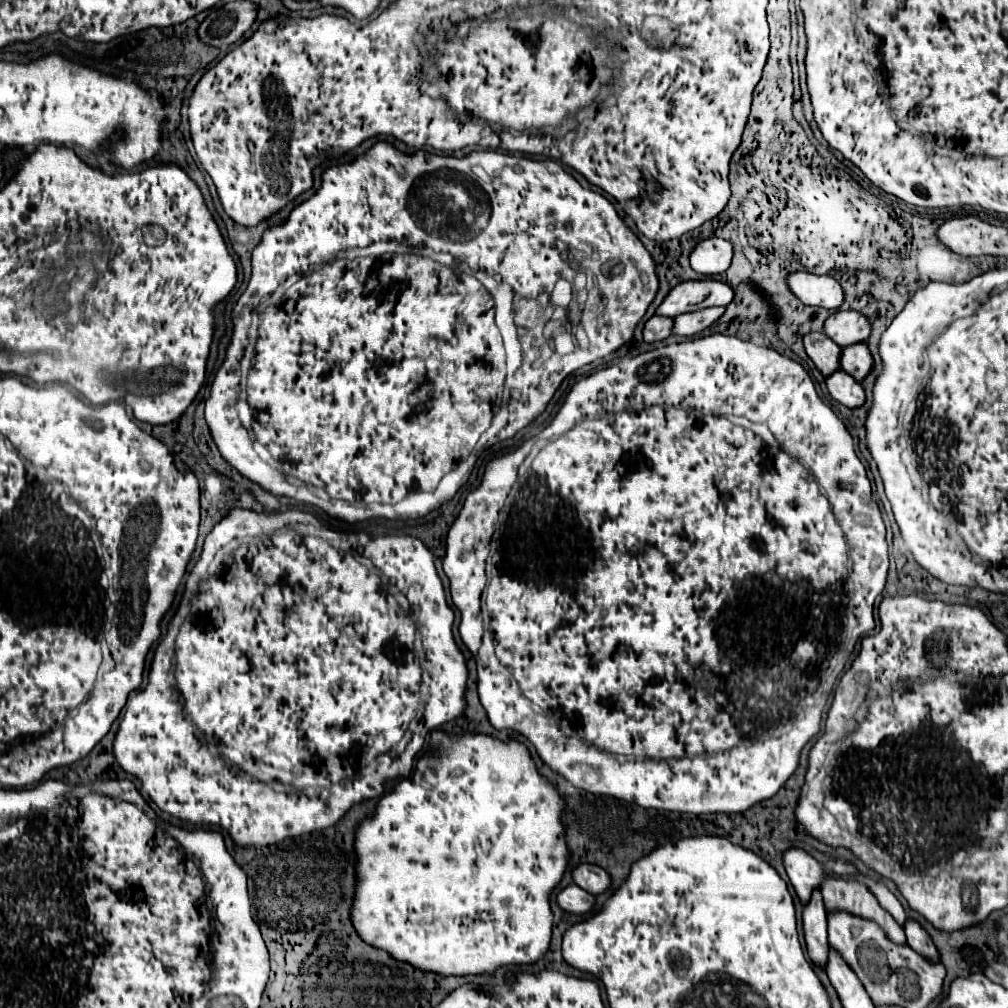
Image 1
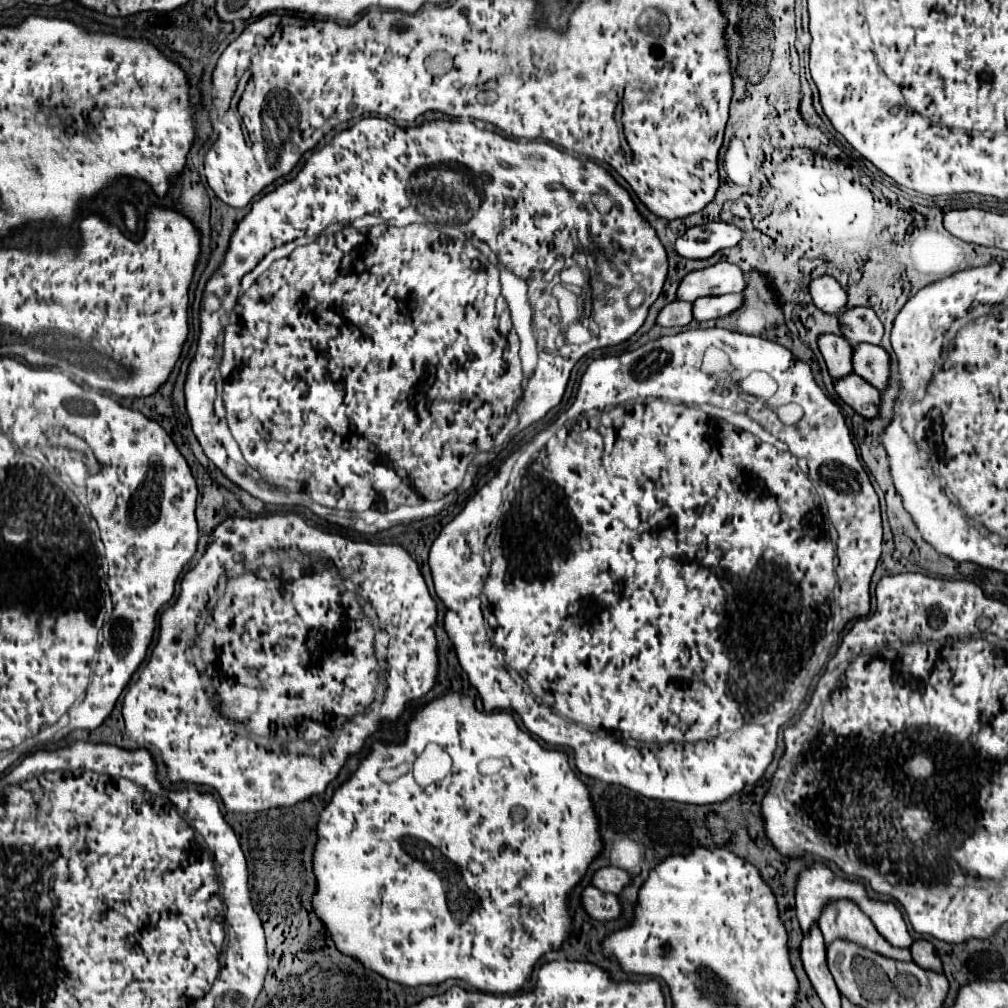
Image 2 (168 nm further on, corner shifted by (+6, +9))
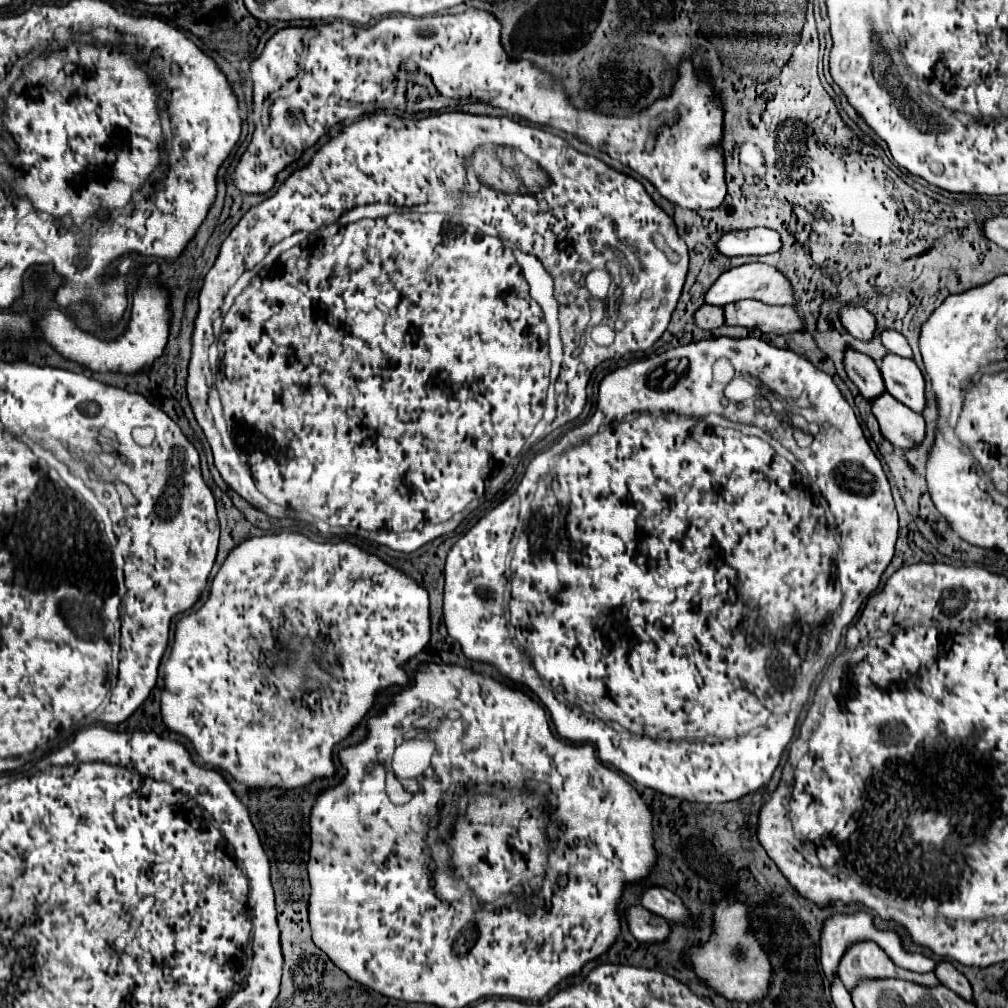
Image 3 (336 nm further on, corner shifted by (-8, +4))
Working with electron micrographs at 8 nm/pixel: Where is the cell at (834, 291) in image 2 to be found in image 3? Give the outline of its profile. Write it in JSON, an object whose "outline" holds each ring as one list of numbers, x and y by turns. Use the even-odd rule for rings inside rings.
{"outline":[[841,306,839,320,851,336,855,336,859,340,871,340,873,330,875,330,875,318,865,308,861,308,861,306]]}

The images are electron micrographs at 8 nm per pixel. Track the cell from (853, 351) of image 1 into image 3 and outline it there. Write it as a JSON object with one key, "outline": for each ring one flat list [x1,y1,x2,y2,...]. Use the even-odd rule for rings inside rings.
{"outline":[[885,354,881,364,881,376,887,392,911,408,921,412,925,406,925,380,921,370,911,358,901,358,895,354]]}

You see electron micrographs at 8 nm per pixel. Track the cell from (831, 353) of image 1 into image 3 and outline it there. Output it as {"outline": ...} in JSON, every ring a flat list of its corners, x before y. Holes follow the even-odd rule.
{"outline":[[845,350,845,372,853,380,853,384,859,388,861,396,867,400,873,400,875,396,881,396,885,392,883,388,883,378,877,368,877,364,867,356,857,350]]}

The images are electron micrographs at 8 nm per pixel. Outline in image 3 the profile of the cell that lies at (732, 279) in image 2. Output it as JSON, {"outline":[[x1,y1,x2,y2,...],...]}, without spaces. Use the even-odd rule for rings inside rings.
{"outline":[[761,262,743,264,743,266,723,272,705,294,705,302,713,304,713,306,727,306,731,302,739,302,745,298,759,300,765,304,795,304,795,296,793,296,793,290,791,290,787,278,773,266,761,264]]}

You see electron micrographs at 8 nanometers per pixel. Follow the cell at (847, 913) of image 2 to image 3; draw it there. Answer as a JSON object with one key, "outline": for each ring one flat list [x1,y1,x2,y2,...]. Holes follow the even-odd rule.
{"outline":[[861,940,851,944,839,962,837,974,841,982,849,988,849,992,861,978,905,978,905,980,915,980,923,986,939,984,933,972,919,974,899,968,873,940]]}

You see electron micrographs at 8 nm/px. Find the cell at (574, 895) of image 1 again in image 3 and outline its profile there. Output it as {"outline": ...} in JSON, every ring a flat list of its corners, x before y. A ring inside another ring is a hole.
{"outline":[[629,906,625,910,625,920,639,942,663,942,669,934,669,922,643,906]]}

